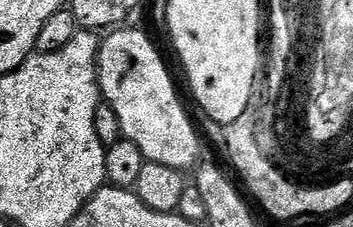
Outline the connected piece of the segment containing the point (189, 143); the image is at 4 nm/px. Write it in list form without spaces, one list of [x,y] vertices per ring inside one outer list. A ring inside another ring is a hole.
[[[128,28],[113,29],[100,44],[98,81],[103,101],[114,108],[121,135],[138,144],[147,161],[191,171],[202,158],[200,138],[176,95],[172,74],[159,48],[142,31],[124,29]]]

